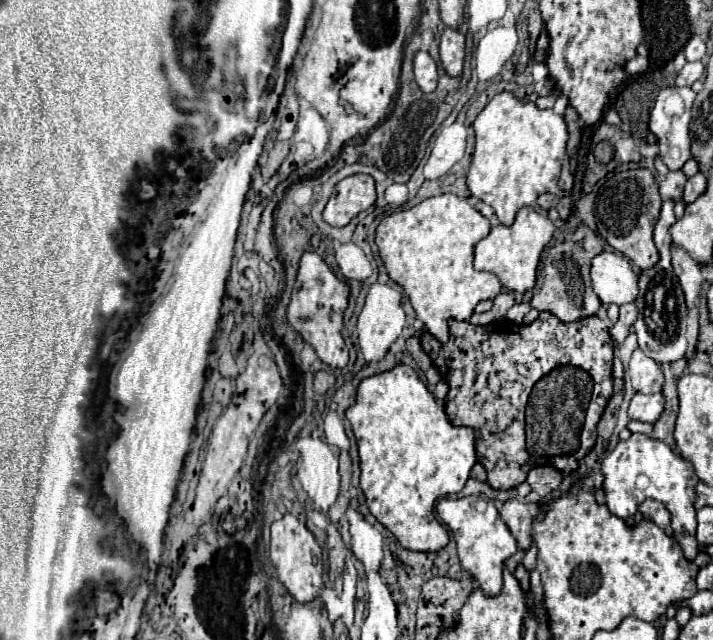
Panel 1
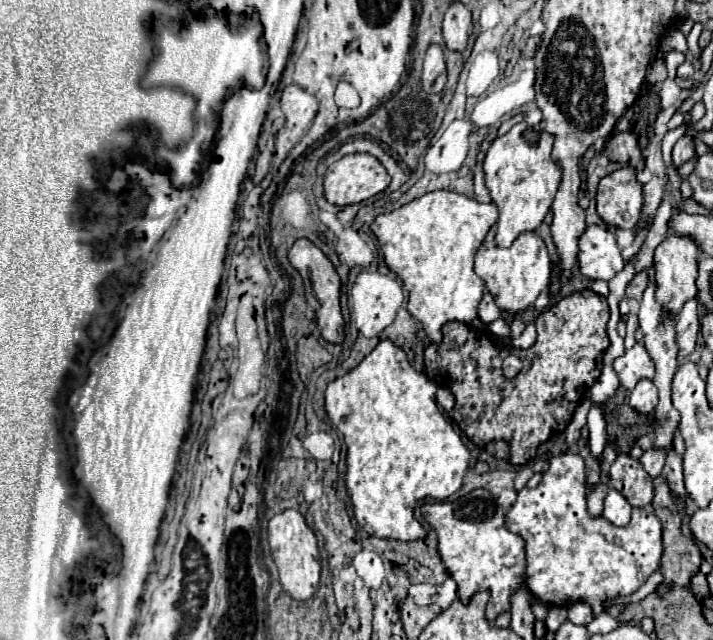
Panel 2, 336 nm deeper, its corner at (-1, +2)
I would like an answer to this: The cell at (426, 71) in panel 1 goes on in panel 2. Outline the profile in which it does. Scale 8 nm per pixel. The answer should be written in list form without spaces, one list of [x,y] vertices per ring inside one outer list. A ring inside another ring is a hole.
[[[431,44],[423,62],[423,90],[433,94],[441,92],[447,82],[447,70],[445,70],[445,60],[443,60],[443,50],[437,44]]]

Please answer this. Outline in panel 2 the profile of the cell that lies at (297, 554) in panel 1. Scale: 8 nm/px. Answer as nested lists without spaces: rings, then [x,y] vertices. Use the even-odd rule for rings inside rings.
[[[285,510],[281,514],[275,514],[269,520],[269,546],[271,546],[271,556],[279,570],[283,590],[295,600],[309,600],[319,588],[321,564],[319,564],[317,538],[313,530],[307,526],[303,514],[297,510]]]

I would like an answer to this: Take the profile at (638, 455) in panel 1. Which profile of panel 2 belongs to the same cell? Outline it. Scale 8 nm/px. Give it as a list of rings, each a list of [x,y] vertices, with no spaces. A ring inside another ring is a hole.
[[[609,490],[607,498],[605,498],[605,510],[603,510],[603,518],[609,520],[615,526],[625,526],[631,518],[631,506],[627,502],[627,498],[623,494],[619,494],[617,490]]]

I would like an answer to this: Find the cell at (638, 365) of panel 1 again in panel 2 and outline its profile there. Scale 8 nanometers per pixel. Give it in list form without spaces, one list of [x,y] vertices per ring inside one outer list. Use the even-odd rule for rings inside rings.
[[[639,342],[631,350],[627,350],[621,358],[617,358],[613,368],[627,390],[633,390],[633,386],[643,378],[653,380],[653,374],[655,374],[653,360],[649,358],[645,346],[641,346]]]

